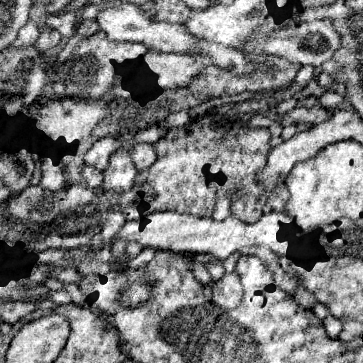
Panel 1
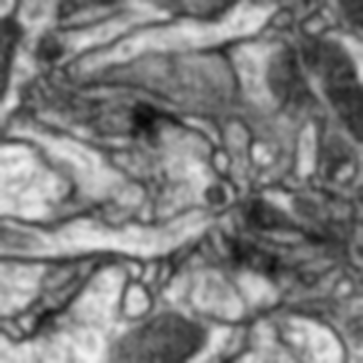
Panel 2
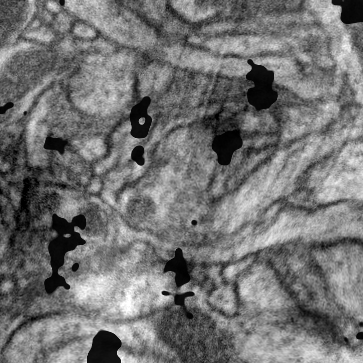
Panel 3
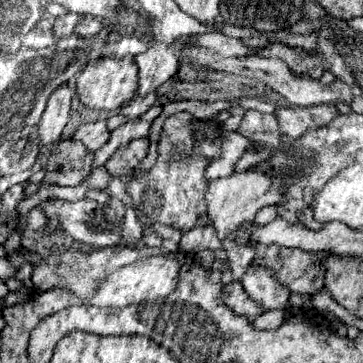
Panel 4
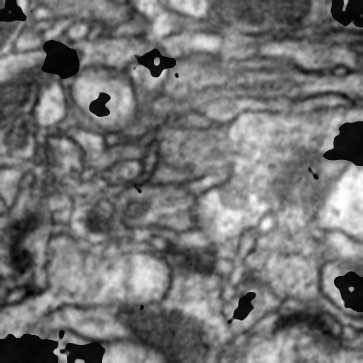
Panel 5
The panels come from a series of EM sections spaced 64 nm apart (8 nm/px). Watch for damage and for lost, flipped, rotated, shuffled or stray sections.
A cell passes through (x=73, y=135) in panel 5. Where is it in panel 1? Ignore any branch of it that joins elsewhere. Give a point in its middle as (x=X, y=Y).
(x=98, y=156)

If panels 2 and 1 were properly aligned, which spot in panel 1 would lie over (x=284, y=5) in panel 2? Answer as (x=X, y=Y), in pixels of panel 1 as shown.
(x=79, y=13)

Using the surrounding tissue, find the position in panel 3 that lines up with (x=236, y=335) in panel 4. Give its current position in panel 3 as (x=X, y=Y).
(x=225, y=337)

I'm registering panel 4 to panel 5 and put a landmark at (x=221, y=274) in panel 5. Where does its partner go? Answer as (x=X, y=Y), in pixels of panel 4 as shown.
(x=222, y=268)

